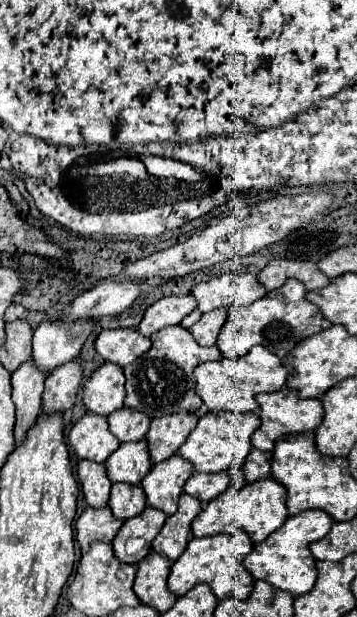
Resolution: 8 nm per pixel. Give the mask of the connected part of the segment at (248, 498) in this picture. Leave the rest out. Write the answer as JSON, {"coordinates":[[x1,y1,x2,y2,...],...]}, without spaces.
{"coordinates":[[267,477,255,483,247,483,237,490,229,487,225,493,217,495,207,503,207,507,193,519,191,533,193,537,213,537,219,533,233,533,235,527,247,531,253,543,265,541,275,529,279,529,287,519,287,507,285,507,285,489,275,479]]}

